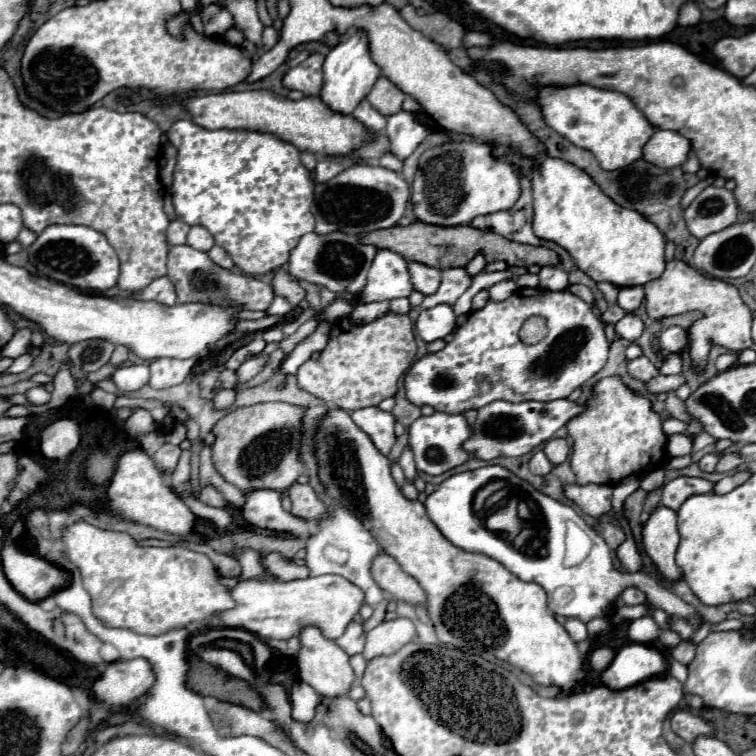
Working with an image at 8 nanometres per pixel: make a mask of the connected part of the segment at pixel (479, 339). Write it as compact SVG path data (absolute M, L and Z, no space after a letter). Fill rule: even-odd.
M526 287L518 289L506 301L488 301L484 309L472 311L468 321L454 333L454 339L442 351L420 357L406 373L406 397L418 407L432 405L436 411L444 413L466 413L498 399L510 403L554 401L568 397L574 389L596 375L606 359L606 343L596 343L596 315L590 311L588 303L568 291L536 291L534 295ZM532 315L546 319L548 335L536 345L526 345L520 341L518 333L522 323Z

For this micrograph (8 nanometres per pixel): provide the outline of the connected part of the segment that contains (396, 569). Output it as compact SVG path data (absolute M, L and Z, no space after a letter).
M386 553L376 555L370 573L372 579L378 583L378 587L386 591L390 597L394 597L396 601L406 601L410 605L418 605L426 601L418 581L408 573L404 573L394 557L388 557Z

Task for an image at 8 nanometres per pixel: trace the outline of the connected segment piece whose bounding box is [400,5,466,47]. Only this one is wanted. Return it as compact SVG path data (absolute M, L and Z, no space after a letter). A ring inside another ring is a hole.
M406 5L406 7L402 7L400 15L404 17L404 21L408 21L408 25L412 25L416 31L424 33L426 37L430 37L432 41L436 41L442 47L460 47L462 45L462 35L466 33L466 29L444 13L420 17L412 5Z

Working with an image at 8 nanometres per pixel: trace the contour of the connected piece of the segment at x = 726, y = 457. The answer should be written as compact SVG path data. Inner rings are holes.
M722 453L720 455L720 461L716 465L716 471L718 473L730 473L734 469L738 469L746 459L740 455L740 453Z

